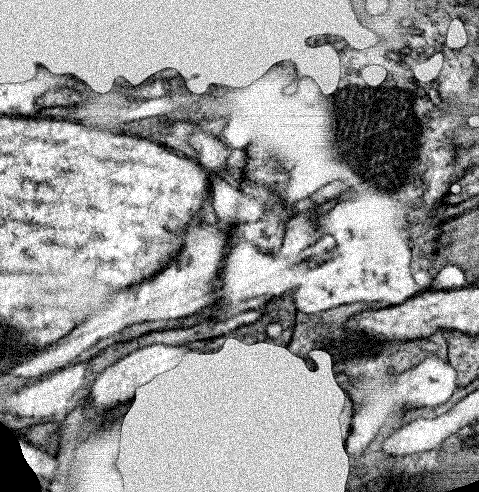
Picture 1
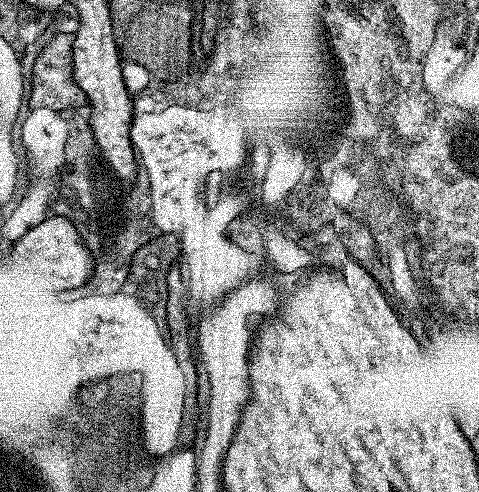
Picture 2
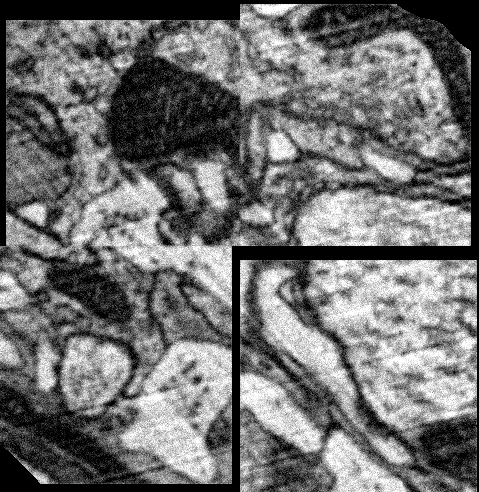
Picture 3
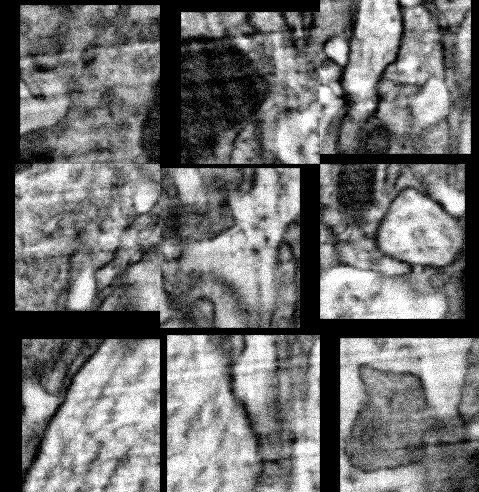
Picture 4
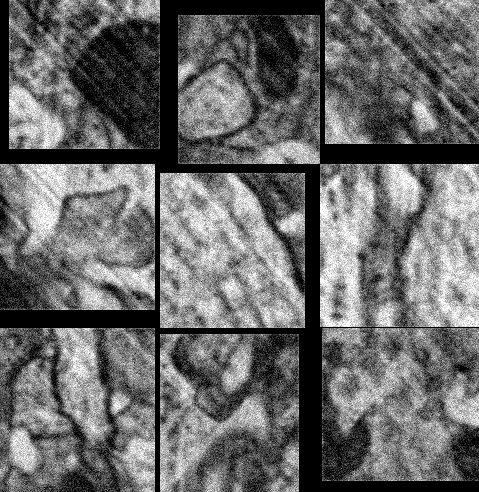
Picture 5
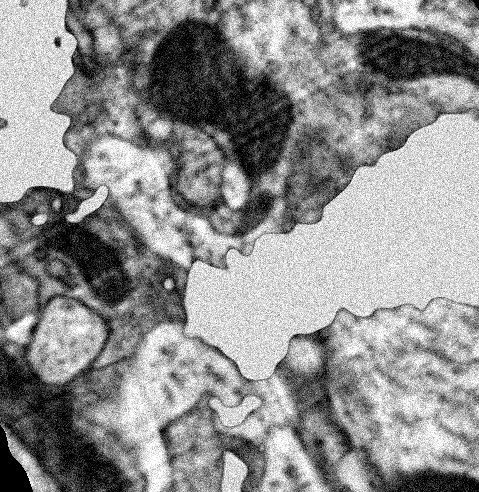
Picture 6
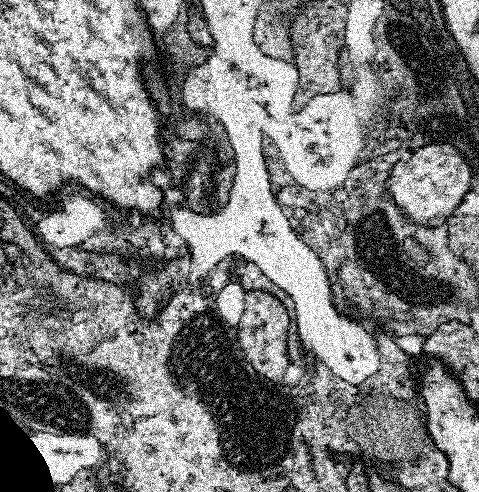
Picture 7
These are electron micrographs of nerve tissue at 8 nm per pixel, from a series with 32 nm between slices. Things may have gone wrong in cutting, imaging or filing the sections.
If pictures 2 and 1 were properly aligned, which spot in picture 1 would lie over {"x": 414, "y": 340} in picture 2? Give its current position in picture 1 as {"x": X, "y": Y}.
{"x": 70, "y": 122}

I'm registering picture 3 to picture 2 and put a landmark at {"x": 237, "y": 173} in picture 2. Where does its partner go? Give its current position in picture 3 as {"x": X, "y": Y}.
{"x": 176, "y": 207}

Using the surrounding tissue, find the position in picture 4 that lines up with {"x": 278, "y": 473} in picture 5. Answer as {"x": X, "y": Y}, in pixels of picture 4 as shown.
{"x": 168, "y": 320}

